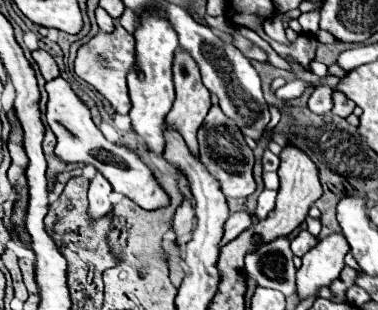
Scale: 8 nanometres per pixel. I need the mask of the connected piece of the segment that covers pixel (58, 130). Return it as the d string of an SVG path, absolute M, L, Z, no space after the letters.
M56 78L56 80L46 82L45 89L48 92L46 120L58 138L54 154L62 162L66 162L66 164L72 164L72 162L74 164L78 164L78 162L92 164L100 174L104 174L104 178L108 178L108 182L112 184L112 188L116 192L132 198L138 206L142 206L146 210L154 210L154 208L168 204L168 196L160 188L160 184L154 180L150 168L132 150L118 148L104 138L104 134L92 122L90 110L80 102L80 98L72 92L70 84L64 78Z

